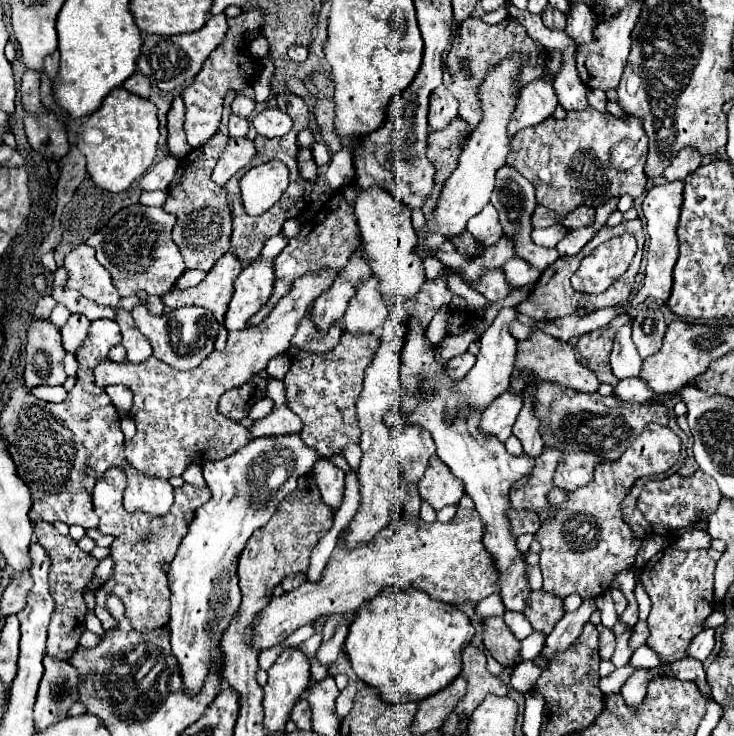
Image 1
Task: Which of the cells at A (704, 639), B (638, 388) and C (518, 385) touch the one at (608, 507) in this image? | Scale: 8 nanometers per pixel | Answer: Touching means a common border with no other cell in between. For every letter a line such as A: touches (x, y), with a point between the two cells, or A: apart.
A: apart
B: apart
C: touches (627, 448)

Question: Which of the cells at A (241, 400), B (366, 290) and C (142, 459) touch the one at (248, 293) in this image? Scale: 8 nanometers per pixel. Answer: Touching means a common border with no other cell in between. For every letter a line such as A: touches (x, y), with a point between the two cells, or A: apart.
A: apart
B: apart
C: touches (239, 329)

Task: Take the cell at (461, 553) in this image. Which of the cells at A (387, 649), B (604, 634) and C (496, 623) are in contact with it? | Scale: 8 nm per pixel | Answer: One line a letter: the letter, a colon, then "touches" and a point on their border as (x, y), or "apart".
A: touches (406, 589)
B: apart
C: apart

